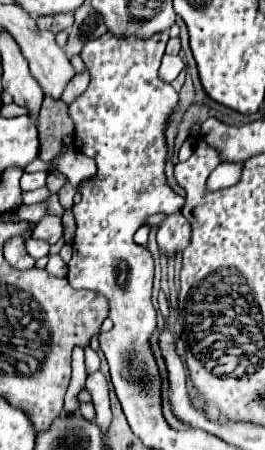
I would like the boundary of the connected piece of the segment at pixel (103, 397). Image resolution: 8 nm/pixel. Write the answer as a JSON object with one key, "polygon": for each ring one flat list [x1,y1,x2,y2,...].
{"polygon":[[95,371,95,373,89,373,87,375,87,383,85,383,87,391,91,393,93,397,93,405,95,405,95,411,97,411,97,417,95,421,101,425,103,433,111,421,111,409,109,409,109,387,107,387,107,379,101,371]]}

